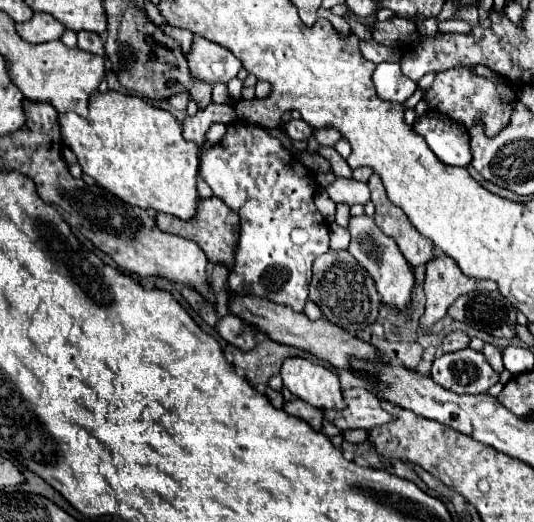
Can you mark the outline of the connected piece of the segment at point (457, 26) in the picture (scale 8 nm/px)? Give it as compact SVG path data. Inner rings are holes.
M453 17L453 19L447 19L447 21L441 21L441 23L439 23L439 31L441 31L441 27L449 27L447 31L451 31L451 33L463 33L463 35L467 35L467 33L471 31L469 23L463 21L463 19L459 19L459 17Z

